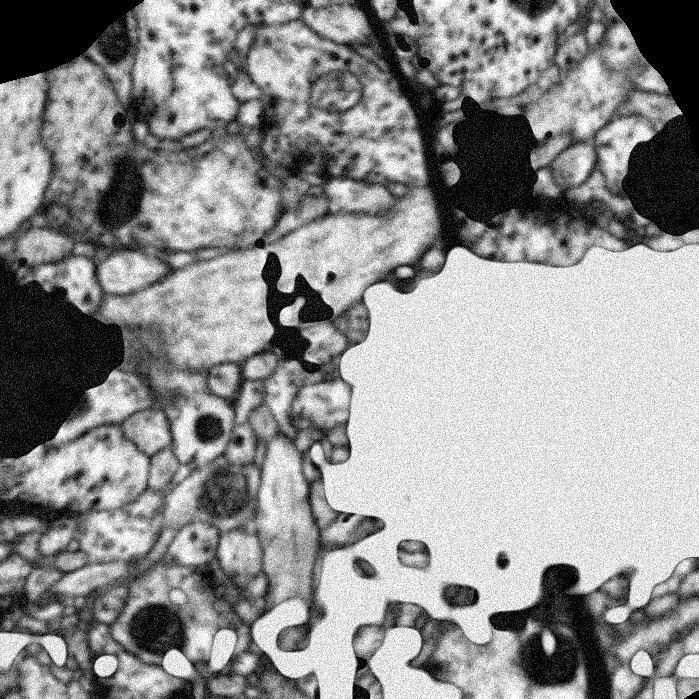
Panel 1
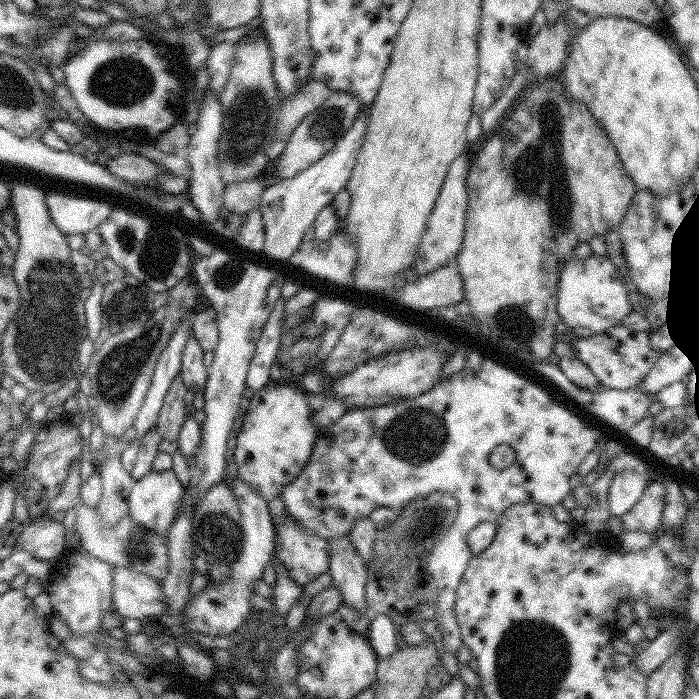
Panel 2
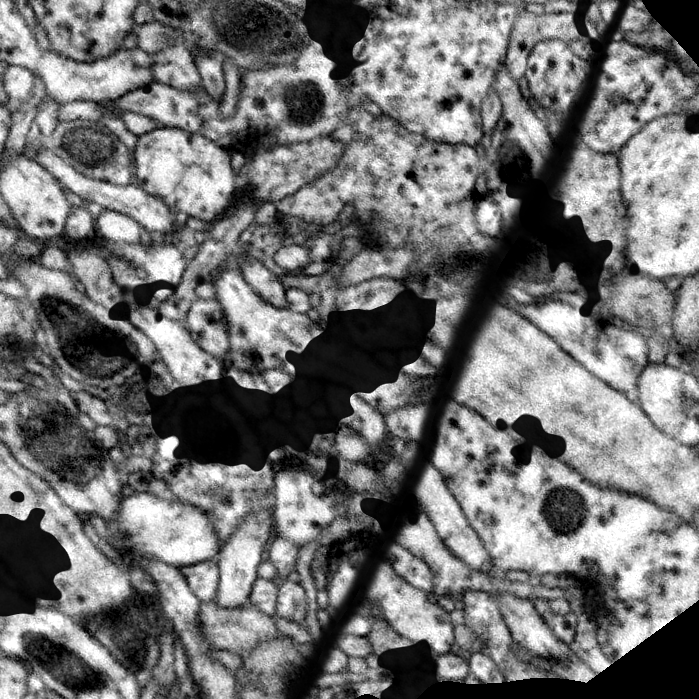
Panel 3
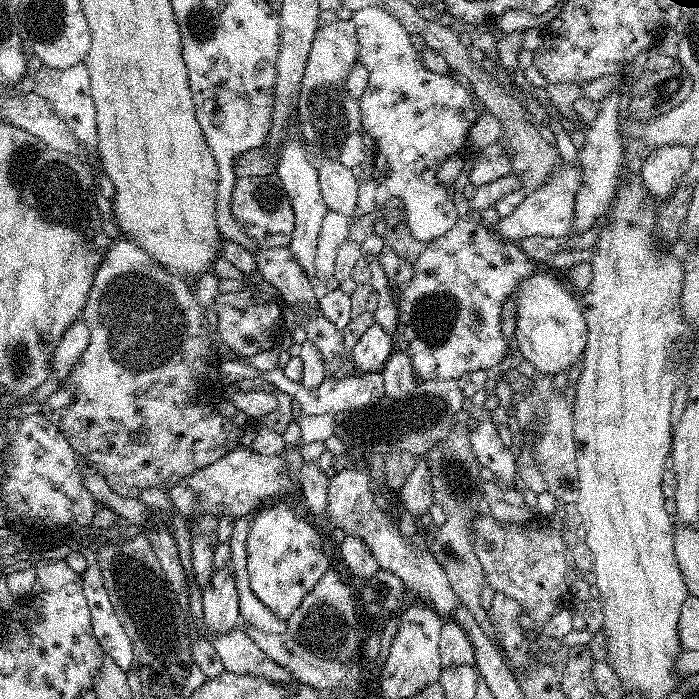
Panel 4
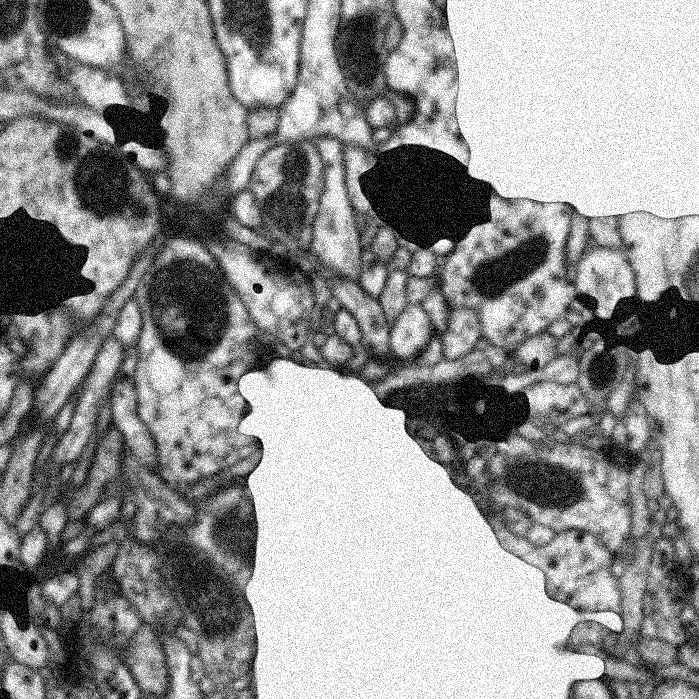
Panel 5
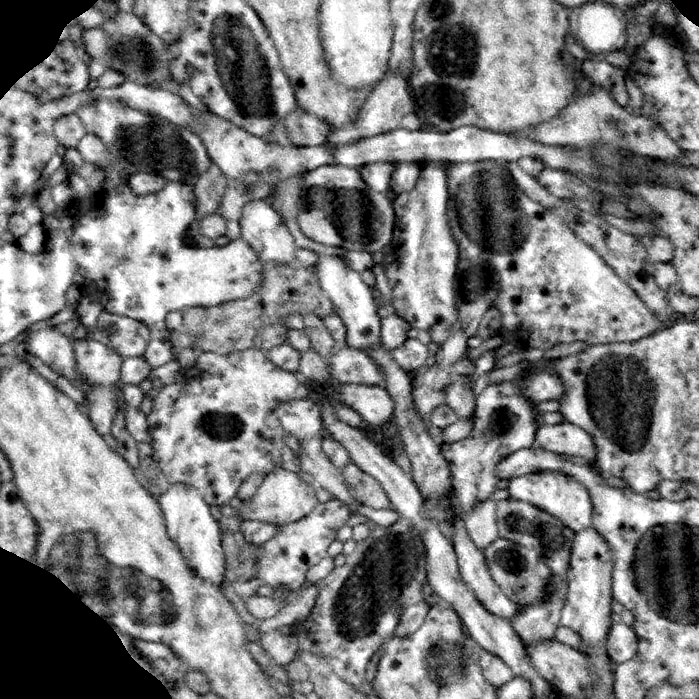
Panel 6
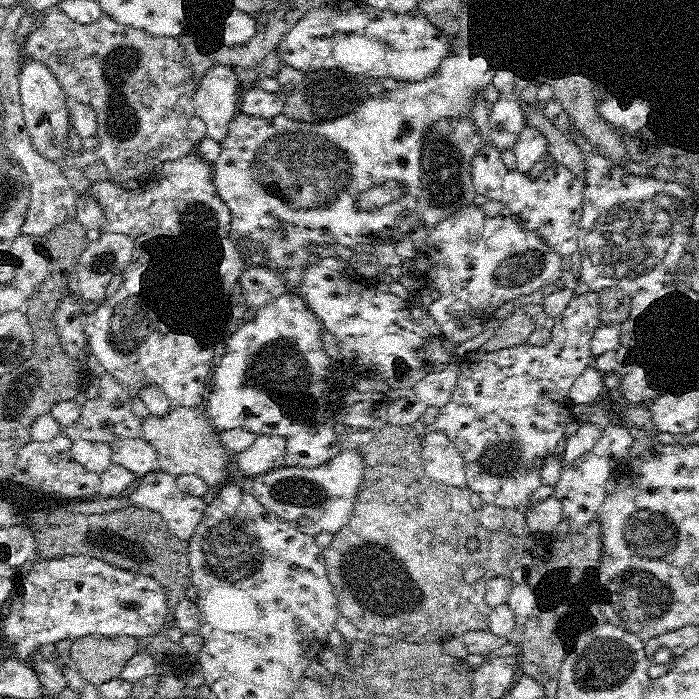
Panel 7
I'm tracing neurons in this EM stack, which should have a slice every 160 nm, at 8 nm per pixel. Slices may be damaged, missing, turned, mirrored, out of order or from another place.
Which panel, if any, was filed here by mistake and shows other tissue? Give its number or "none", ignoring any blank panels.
7

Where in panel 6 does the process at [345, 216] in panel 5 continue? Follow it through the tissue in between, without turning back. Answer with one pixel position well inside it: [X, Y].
[352, 303]

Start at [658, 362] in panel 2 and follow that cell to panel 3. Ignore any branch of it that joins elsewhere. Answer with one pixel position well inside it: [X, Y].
[527, 30]

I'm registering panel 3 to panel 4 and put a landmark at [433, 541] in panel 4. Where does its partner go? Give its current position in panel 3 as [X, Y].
[76, 277]

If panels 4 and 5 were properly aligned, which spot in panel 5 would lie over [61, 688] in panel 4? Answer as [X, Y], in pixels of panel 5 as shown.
[114, 698]

